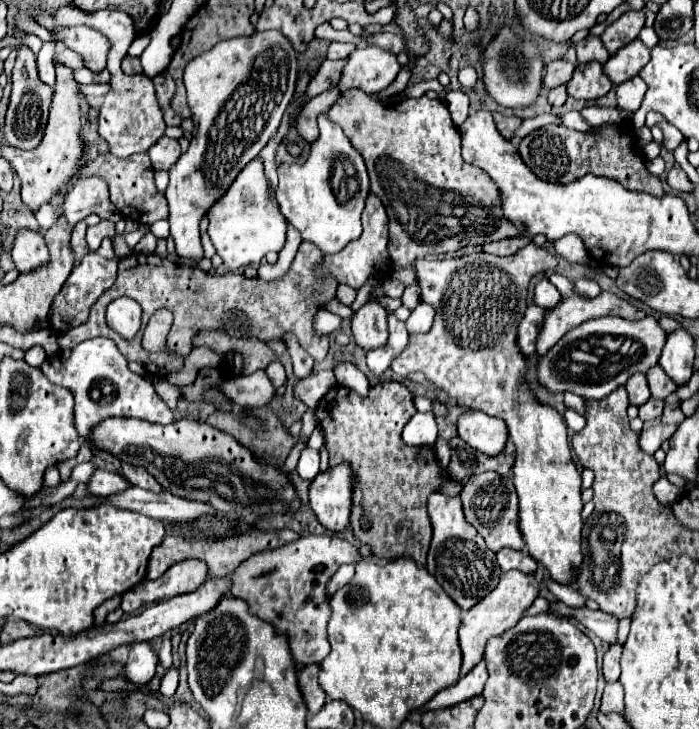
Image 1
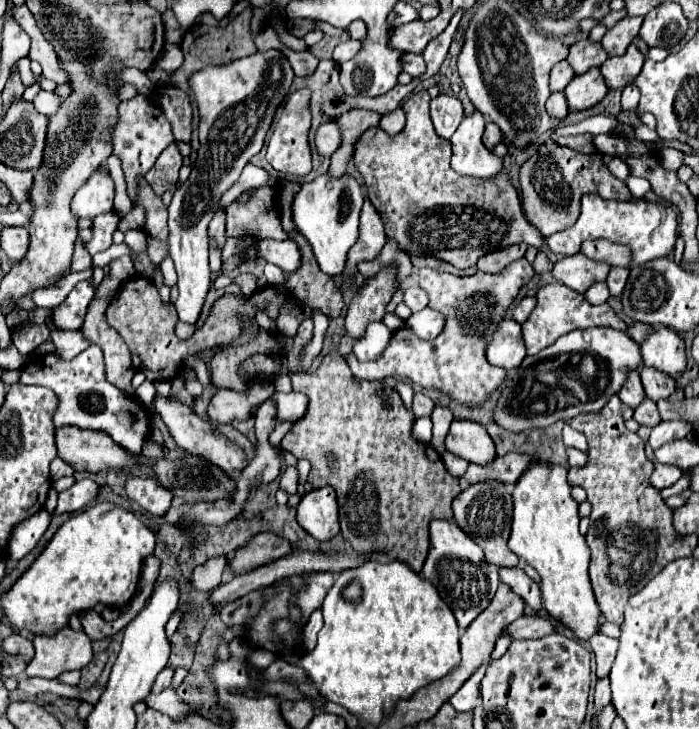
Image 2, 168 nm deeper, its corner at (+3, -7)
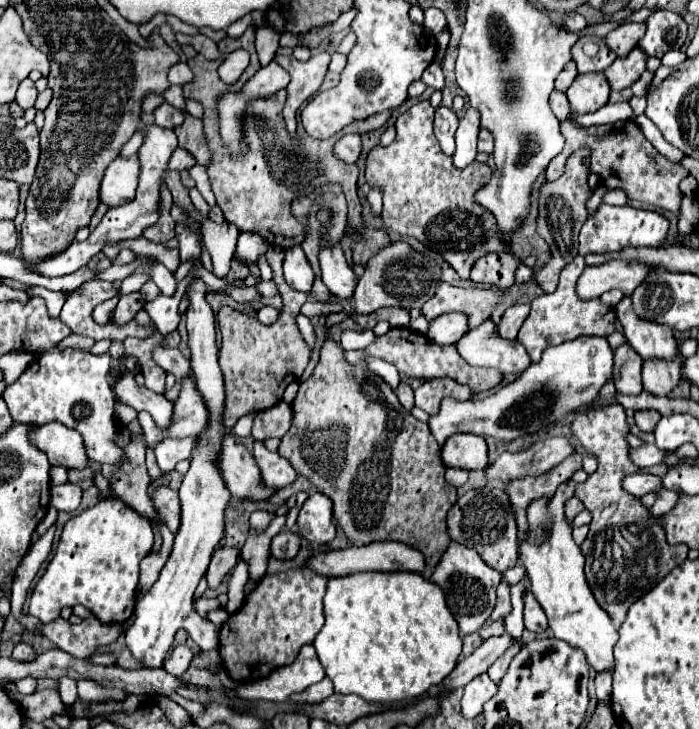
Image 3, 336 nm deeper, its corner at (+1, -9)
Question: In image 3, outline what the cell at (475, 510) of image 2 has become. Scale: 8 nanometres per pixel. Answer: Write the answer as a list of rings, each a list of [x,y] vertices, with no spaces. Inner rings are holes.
[[[480,487],[464,493],[448,513],[450,537],[466,547],[478,551],[482,561],[486,561],[496,571],[508,571],[518,559],[518,527],[514,509],[510,505],[508,493],[496,487]]]

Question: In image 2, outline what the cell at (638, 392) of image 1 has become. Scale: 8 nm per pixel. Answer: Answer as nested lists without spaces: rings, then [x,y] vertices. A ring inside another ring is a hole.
[[[630,371],[630,373],[628,373],[628,377],[626,377],[622,389],[618,391],[618,397],[620,397],[620,401],[622,401],[624,405],[628,405],[628,407],[632,407],[632,409],[636,409],[636,407],[644,401],[646,395],[644,395],[644,387],[642,387],[642,383],[640,383],[638,371]]]

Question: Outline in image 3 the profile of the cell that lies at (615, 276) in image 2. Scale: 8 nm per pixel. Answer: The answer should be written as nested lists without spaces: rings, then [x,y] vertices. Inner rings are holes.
[[[622,297],[622,301],[616,305],[614,311],[624,327],[628,343],[642,359],[672,361],[678,355],[678,343],[674,339],[672,329],[644,321],[638,315],[634,315],[630,297]]]

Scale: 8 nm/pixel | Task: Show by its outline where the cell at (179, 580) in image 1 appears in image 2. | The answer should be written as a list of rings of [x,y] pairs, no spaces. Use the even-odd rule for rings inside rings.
[[[220,555],[220,557],[208,559],[206,563],[198,565],[194,569],[194,575],[192,575],[194,589],[200,589],[200,591],[212,591],[212,589],[216,589],[222,583],[222,575],[224,575],[226,563],[228,563],[226,557]]]

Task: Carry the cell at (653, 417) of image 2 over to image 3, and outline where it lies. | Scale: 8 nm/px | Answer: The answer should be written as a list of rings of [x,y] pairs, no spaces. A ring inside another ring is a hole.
[[[648,409],[648,411],[636,411],[636,415],[634,415],[638,429],[640,431],[646,431],[646,433],[652,433],[654,431],[656,423],[660,421],[660,417],[662,415],[658,411],[652,411],[652,409]]]

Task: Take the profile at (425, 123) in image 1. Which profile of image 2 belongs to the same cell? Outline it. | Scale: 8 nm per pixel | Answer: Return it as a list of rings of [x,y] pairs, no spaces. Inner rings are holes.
[[[428,91],[414,93],[404,103],[406,127],[398,135],[390,137],[380,127],[374,127],[368,129],[368,133],[364,133],[362,139],[356,143],[356,151],[354,151],[356,169],[364,177],[364,185],[368,187],[368,199],[380,213],[388,237],[398,241],[406,253],[430,255],[454,265],[456,269],[474,267],[484,253],[492,253],[496,249],[516,243],[526,243],[540,249],[544,237],[524,217],[522,205],[518,201],[518,193],[508,173],[500,171],[496,179],[476,179],[476,177],[458,175],[450,167],[450,141],[440,139],[436,135],[434,125],[430,121],[428,105],[430,105]]]

